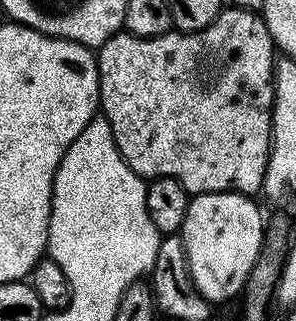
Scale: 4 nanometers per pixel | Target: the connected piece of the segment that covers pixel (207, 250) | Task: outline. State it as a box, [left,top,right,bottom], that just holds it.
[180,190,264,304]

